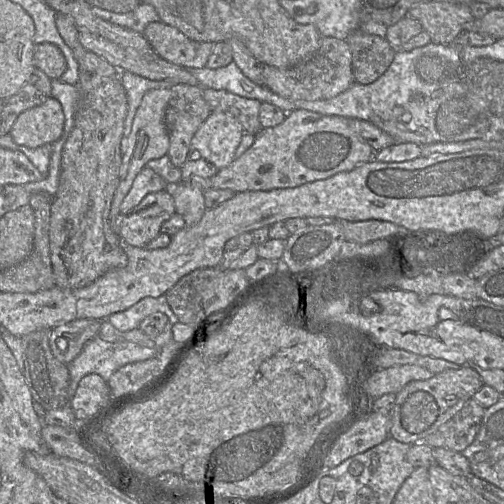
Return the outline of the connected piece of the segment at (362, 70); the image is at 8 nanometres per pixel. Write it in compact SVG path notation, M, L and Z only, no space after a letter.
M360 30L350 33L345 41L352 54L354 82L358 84L368 85L379 79L398 52L386 38Z

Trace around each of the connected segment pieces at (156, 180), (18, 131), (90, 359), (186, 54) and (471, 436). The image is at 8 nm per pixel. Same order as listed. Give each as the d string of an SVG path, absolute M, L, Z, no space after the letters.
M146 166L143 167L135 176L128 193L120 204L120 214L127 214L137 206L147 194L166 190L168 187L170 186L164 179L152 169Z
M49 97L41 105L22 112L9 134L13 141L28 148L52 144L63 134L64 114L61 104Z
M107 319L103 320L97 335L86 342L79 355L67 365L70 377L69 398L71 399L80 380L87 374L99 374L104 380L108 381L120 367L156 356L154 340L155 338L149 337L139 327L129 331L120 331Z
M161 21L149 23L141 34L161 59L185 69L206 67L214 46L211 42L190 40Z
M472 398L452 419L426 437L425 444L463 452L476 438L485 410Z

